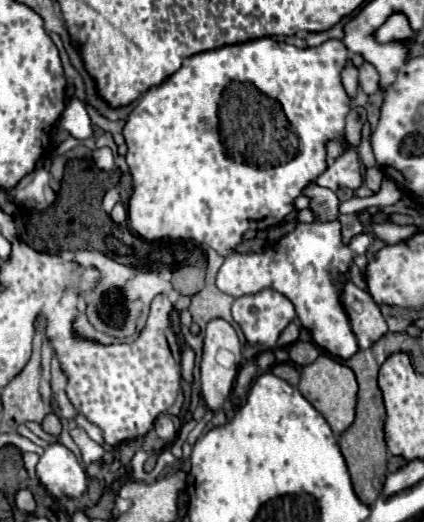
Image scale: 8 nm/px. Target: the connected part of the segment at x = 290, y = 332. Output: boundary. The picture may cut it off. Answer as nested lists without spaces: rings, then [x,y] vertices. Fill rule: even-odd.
[[[290,323],[290,325],[282,331],[282,335],[280,335],[280,339],[278,339],[278,347],[290,347],[292,343],[298,341],[298,337],[300,337],[300,327],[298,327],[296,323]]]

